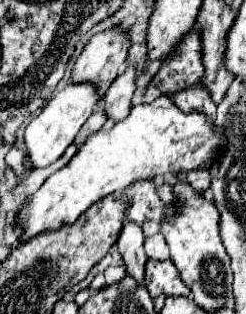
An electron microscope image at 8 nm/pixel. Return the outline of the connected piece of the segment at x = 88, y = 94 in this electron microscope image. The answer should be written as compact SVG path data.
M68 82L64 90L54 94L48 100L48 104L42 108L42 112L26 126L24 140L26 140L26 148L28 148L32 166L46 168L54 160L58 160L64 154L64 150L74 142L78 130L84 126L84 122L90 118L90 114L96 110L100 100L102 100L102 96L98 94L98 90L92 82L80 82L80 84Z

